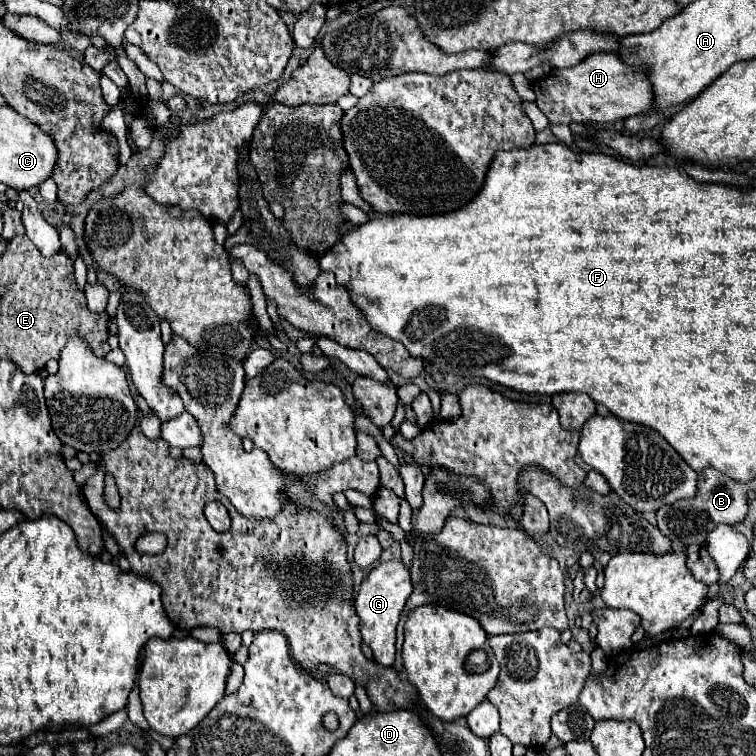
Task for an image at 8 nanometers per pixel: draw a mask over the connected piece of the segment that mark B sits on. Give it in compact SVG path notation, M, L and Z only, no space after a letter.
M706 468L698 472L698 494L690 500L678 500L674 504L662 506L658 516L658 528L664 536L670 538L674 550L688 548L690 544L704 544L710 530L714 530L718 524L738 524L744 520L748 512L748 484L742 484L738 480L728 478L726 474Z

